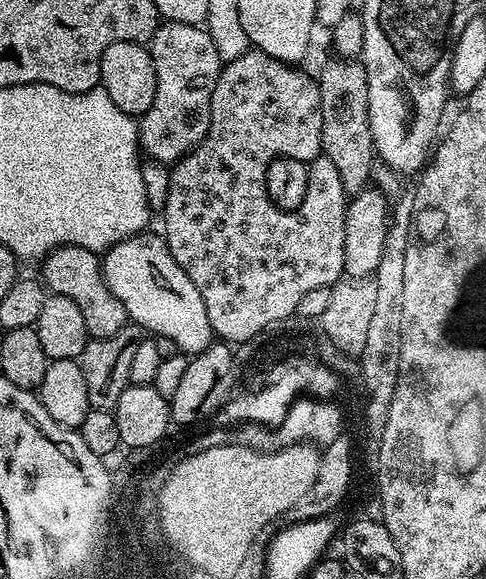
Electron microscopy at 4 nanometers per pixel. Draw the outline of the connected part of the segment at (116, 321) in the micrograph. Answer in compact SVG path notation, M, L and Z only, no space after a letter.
M57 247L42 260L42 282L52 295L69 297L81 309L81 317L85 317L85 329L93 339L113 337L122 327L128 326L127 310L109 289L103 279L101 259L98 254L84 247Z

